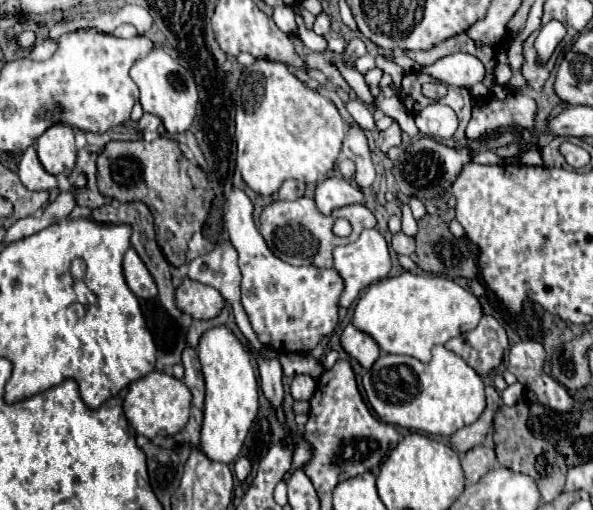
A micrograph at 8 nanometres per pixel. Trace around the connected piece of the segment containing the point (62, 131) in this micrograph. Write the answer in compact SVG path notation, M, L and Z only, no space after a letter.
M57 122L57 126L51 126L37 138L35 142L37 156L43 164L43 168L49 174L71 174L75 168L75 132L71 126L65 126L63 122Z

